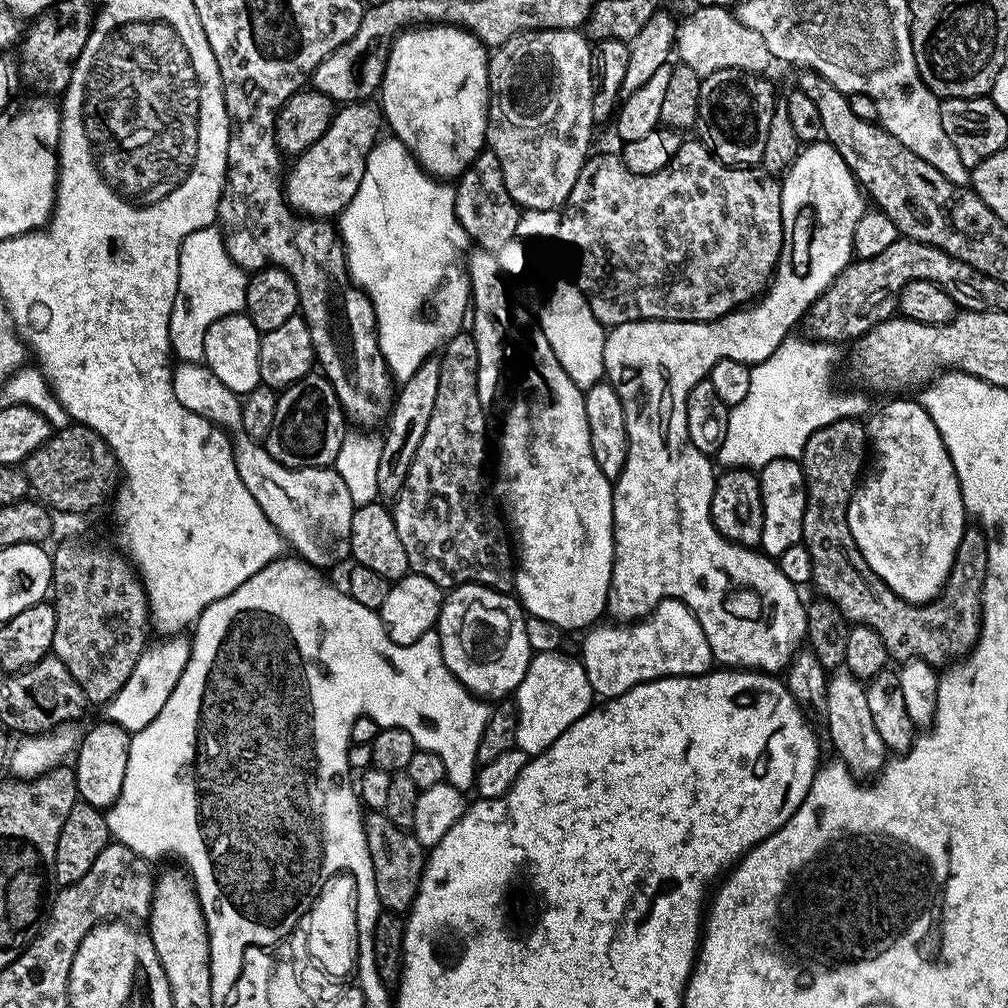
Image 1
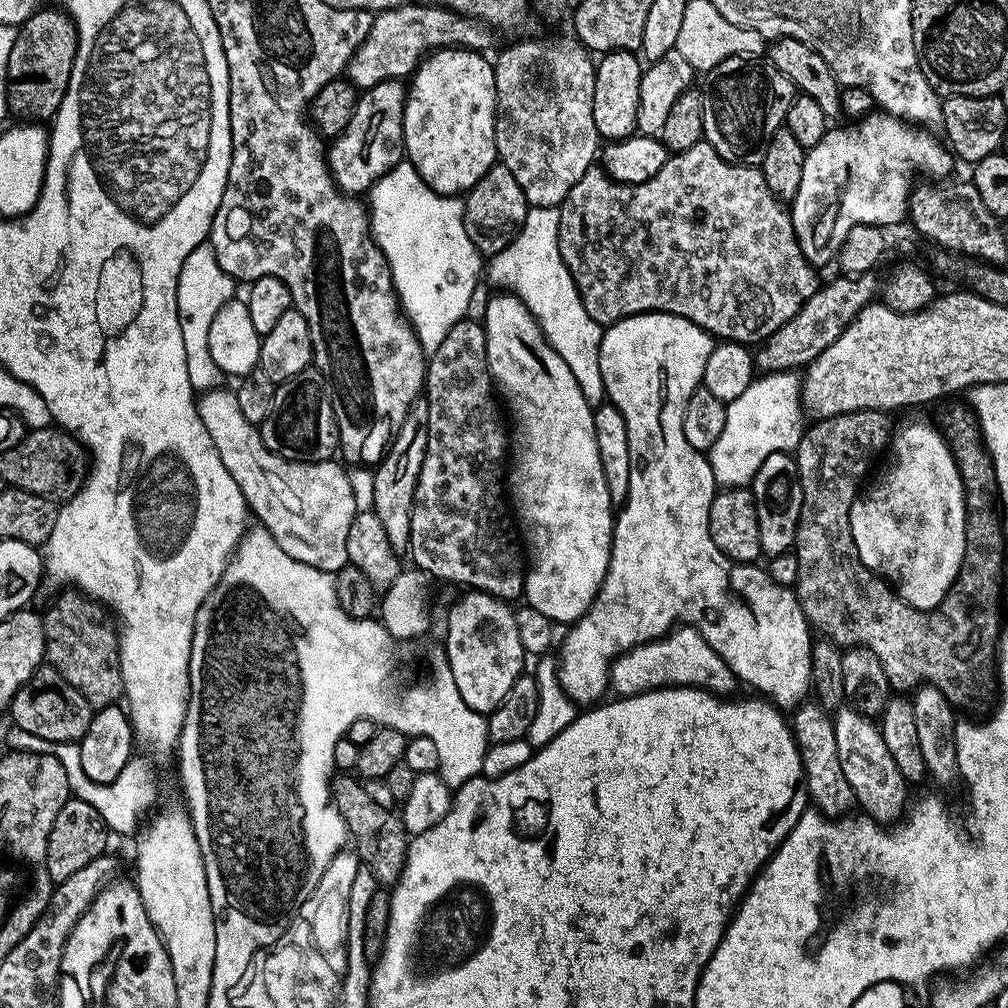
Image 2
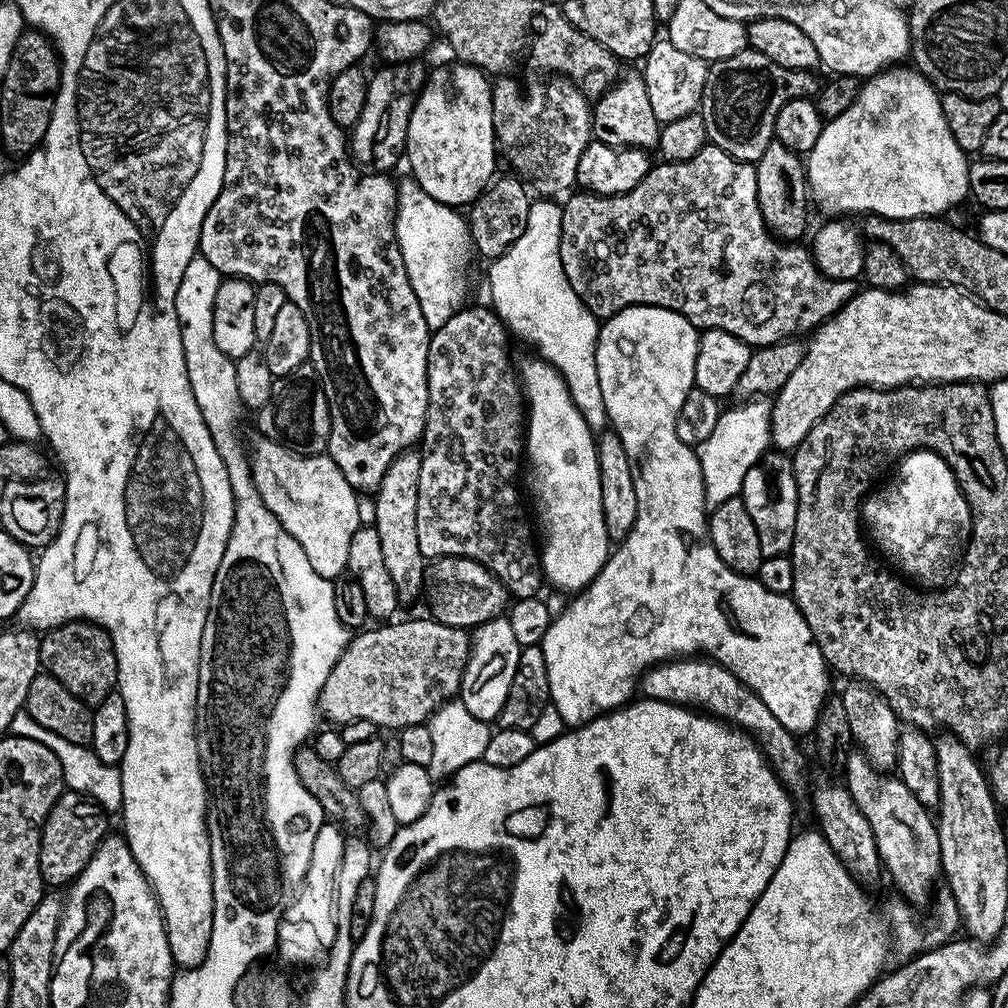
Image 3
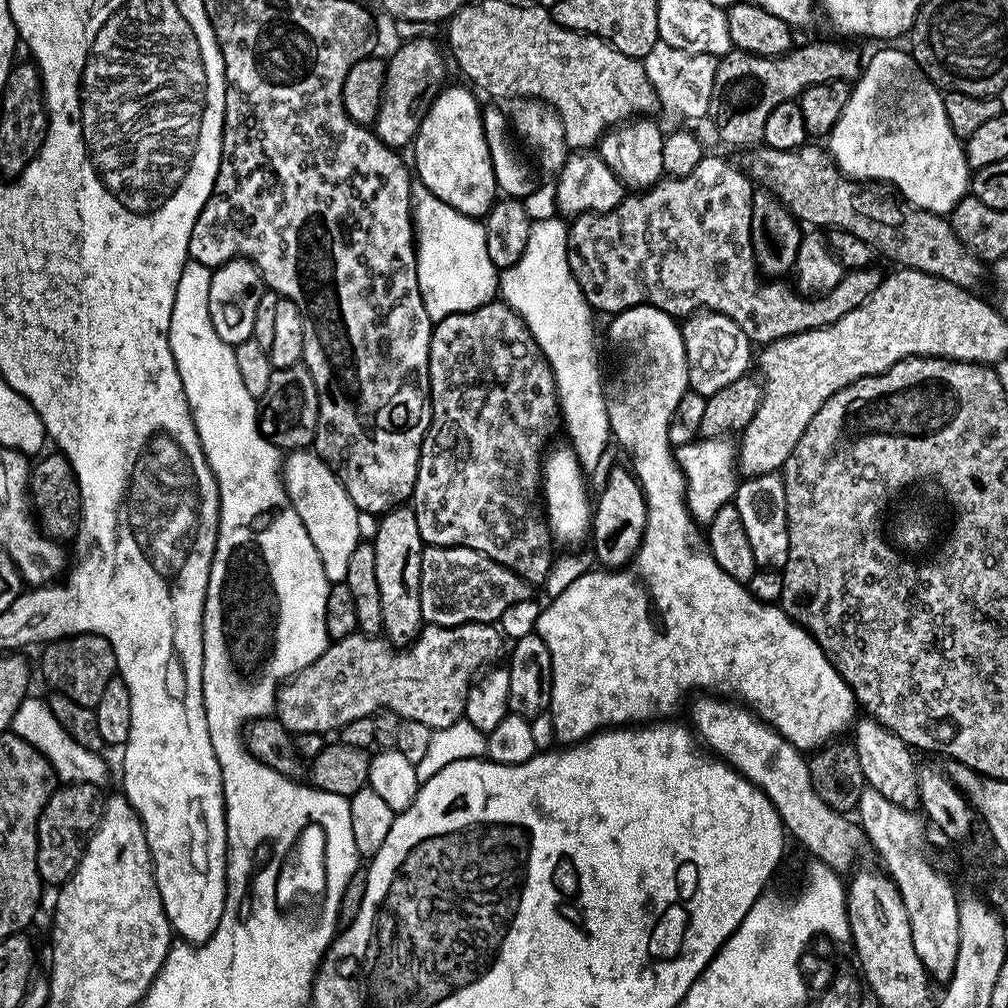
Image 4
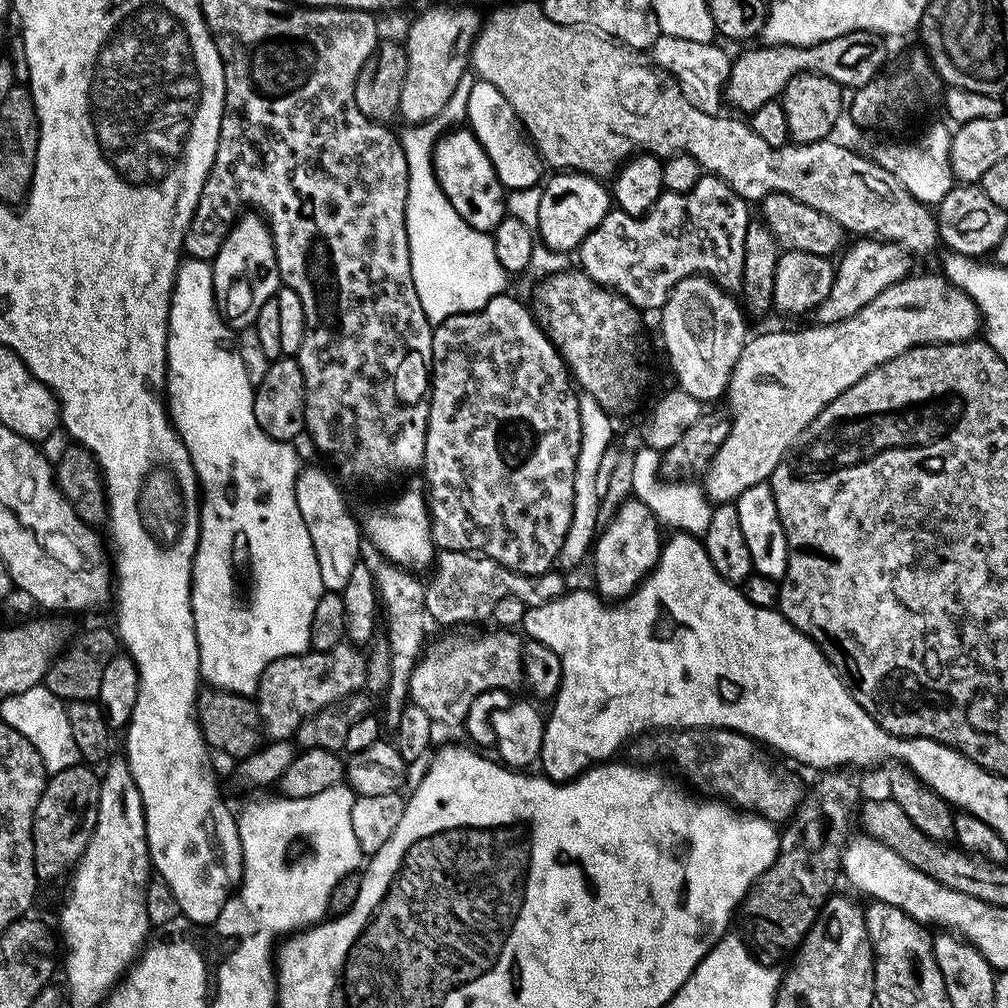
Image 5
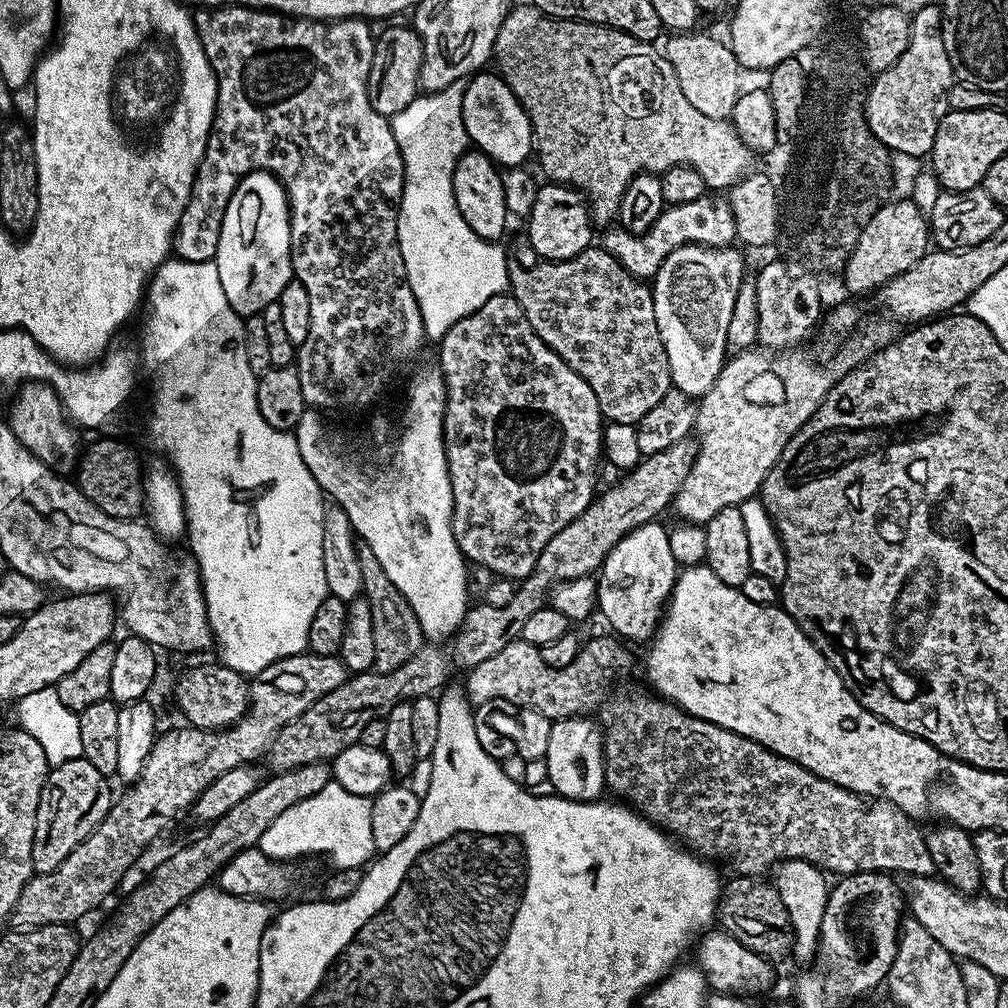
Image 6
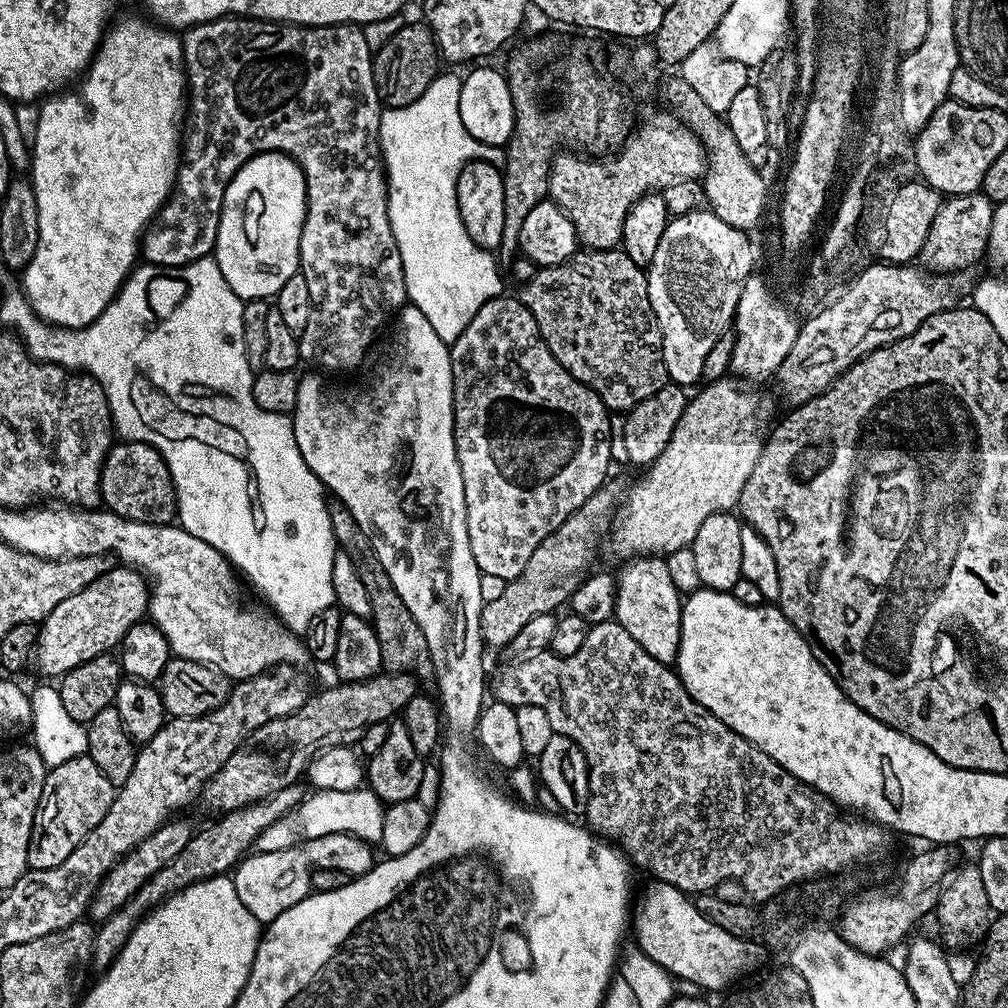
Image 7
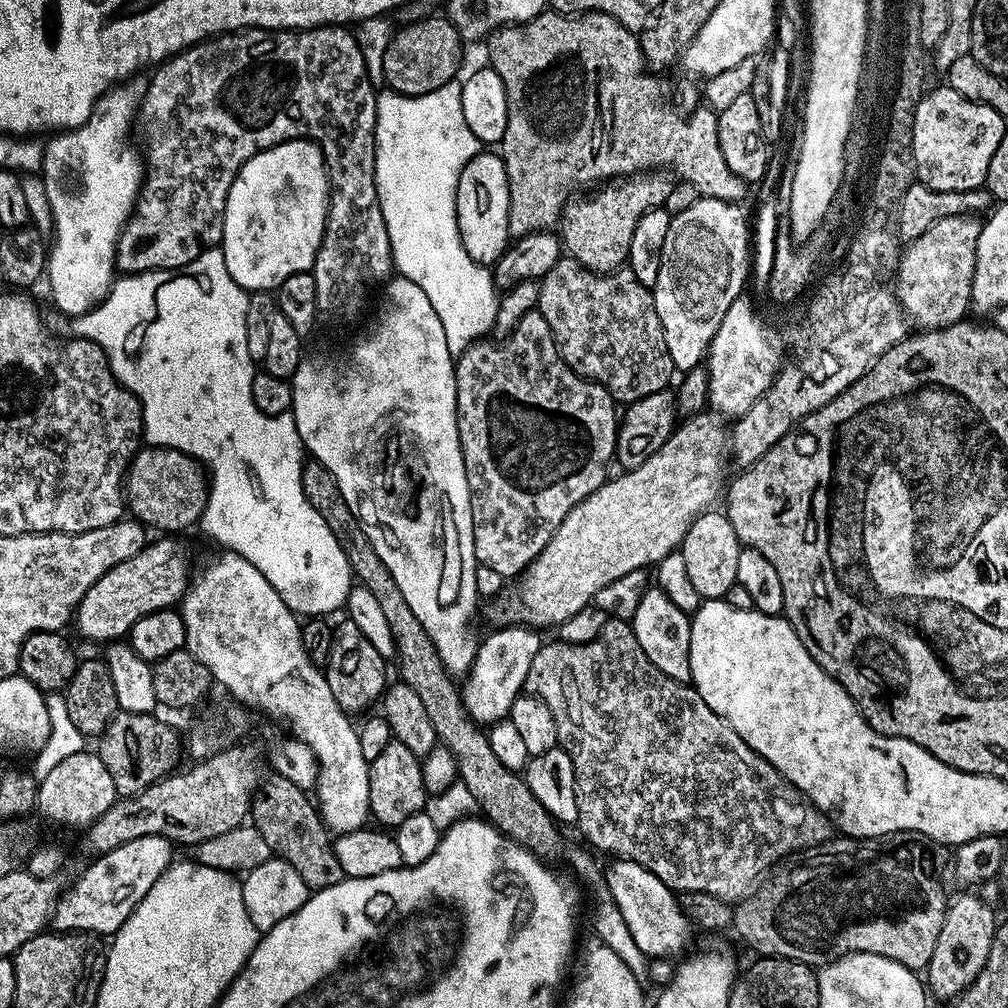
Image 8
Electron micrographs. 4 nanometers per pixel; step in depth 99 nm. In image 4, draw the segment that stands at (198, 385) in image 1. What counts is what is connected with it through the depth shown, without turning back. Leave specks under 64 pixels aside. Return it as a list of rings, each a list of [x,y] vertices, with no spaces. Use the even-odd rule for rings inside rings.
[[[312,450],[289,451],[282,460],[282,479],[288,501],[294,506],[298,518],[302,518],[302,526],[306,526],[306,534],[310,534],[310,542],[314,542],[314,550],[318,550],[318,558],[322,558],[322,570],[326,570],[329,585],[344,583],[350,558],[362,542],[358,532],[360,512],[354,506],[354,502],[350,502],[350,494],[346,494],[334,470],[330,470],[330,466],[326,466],[326,462],[322,462],[322,458]]]

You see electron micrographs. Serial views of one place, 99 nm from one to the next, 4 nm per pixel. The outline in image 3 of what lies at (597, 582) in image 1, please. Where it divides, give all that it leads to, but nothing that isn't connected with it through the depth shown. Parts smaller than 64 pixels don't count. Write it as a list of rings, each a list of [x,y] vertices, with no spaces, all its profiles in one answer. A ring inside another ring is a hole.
[[[539,358],[524,360],[521,362],[520,368],[518,364],[518,379],[526,401],[526,476],[528,472],[528,488],[532,491],[532,500],[536,503],[536,516],[540,519],[540,528],[538,524],[539,535],[540,532],[544,535],[544,544],[542,540],[542,547],[538,552],[538,563],[542,569],[543,579],[547,583],[549,580],[554,587],[561,588],[562,591],[568,592],[567,594],[575,594],[588,587],[589,582],[599,574],[610,555],[608,531],[606,530],[606,522],[602,518],[602,482],[600,481],[598,454],[596,453],[597,437],[594,435],[592,427],[586,422],[586,418],[582,418],[578,406],[574,406],[574,398],[570,398],[570,390],[566,386],[562,374],[553,364],[548,364]]]

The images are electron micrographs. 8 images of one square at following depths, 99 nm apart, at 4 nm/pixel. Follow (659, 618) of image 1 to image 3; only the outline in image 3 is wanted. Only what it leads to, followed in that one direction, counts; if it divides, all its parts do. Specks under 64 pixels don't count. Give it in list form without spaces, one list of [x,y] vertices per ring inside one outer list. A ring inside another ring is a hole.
[[[707,658],[666,660],[663,664],[655,664],[640,677],[638,692],[644,698],[699,710],[749,733],[789,793],[796,798],[803,792],[805,795],[804,756],[800,753],[799,742],[796,741],[799,739],[790,730],[786,730],[786,726],[782,726],[782,722],[778,722],[778,718],[774,718],[773,712],[766,707],[766,702],[762,702],[762,698],[758,698],[758,694],[754,694],[750,686],[746,686],[735,674],[726,670],[726,666]]]

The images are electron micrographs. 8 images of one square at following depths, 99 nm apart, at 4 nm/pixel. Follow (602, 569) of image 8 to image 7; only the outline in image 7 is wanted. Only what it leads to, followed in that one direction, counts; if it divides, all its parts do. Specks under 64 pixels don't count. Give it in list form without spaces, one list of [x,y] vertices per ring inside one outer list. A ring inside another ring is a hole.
[[[736,378],[714,380],[705,383],[699,389],[701,392],[697,396],[693,395],[689,399],[686,410],[682,410],[682,418],[678,418],[678,426],[674,426],[674,434],[670,434],[670,442],[666,446],[666,450],[662,450],[662,454],[658,454],[656,461],[645,471],[648,473],[629,492],[627,489],[622,503],[619,505],[618,511],[612,521],[611,529],[606,536],[607,547],[608,544],[612,547],[614,555],[624,556],[623,558],[635,558],[638,556],[663,557],[665,554],[674,550],[682,550],[692,545],[694,538],[698,534],[698,526],[702,526],[702,522],[706,522],[706,518],[710,518],[710,514],[726,512],[735,509],[739,505],[740,495],[746,486],[746,480],[750,478],[750,472],[754,470],[754,466],[758,462],[760,451],[764,449],[764,441],[766,439],[765,433],[760,433],[760,404],[756,401],[755,394],[748,388],[751,387],[745,386]]]

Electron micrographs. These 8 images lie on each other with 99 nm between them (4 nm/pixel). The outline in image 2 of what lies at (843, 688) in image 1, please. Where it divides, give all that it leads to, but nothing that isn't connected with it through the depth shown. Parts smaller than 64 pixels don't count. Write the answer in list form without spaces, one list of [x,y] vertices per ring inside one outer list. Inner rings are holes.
[[[851,706],[841,707],[834,716],[834,739],[838,742],[838,762],[842,762],[846,782],[854,790],[856,804],[877,822],[899,821],[906,812],[904,799],[909,789],[898,766],[894,766],[894,758],[890,758],[890,750],[886,750],[886,742],[882,742],[877,721]]]

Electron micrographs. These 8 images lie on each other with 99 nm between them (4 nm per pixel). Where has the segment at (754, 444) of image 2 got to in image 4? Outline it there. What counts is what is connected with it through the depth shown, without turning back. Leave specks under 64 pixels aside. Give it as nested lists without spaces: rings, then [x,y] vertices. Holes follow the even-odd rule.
[[[697,438],[691,444],[681,444],[675,449],[676,461],[684,475],[684,499],[688,501],[688,512],[693,520],[706,526],[722,510],[722,506],[733,503],[738,483],[738,448],[728,438]]]

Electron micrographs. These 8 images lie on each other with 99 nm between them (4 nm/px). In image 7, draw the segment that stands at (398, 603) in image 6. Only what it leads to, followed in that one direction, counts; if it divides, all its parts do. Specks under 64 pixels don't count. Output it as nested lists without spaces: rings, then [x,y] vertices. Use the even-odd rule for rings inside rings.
[[[328,500],[328,513],[339,551],[350,554],[354,570],[358,570],[358,578],[362,578],[362,586],[368,595],[368,605],[372,611],[370,623],[378,638],[381,665],[390,672],[409,672],[420,682],[431,681],[434,673],[426,634],[422,634],[422,626],[414,622],[414,614],[410,614],[406,602],[402,602],[402,594],[394,590],[394,582],[390,582],[390,574],[386,574],[386,566],[382,566],[370,538],[362,526],[358,526],[354,514],[350,514],[348,507],[339,500]]]

